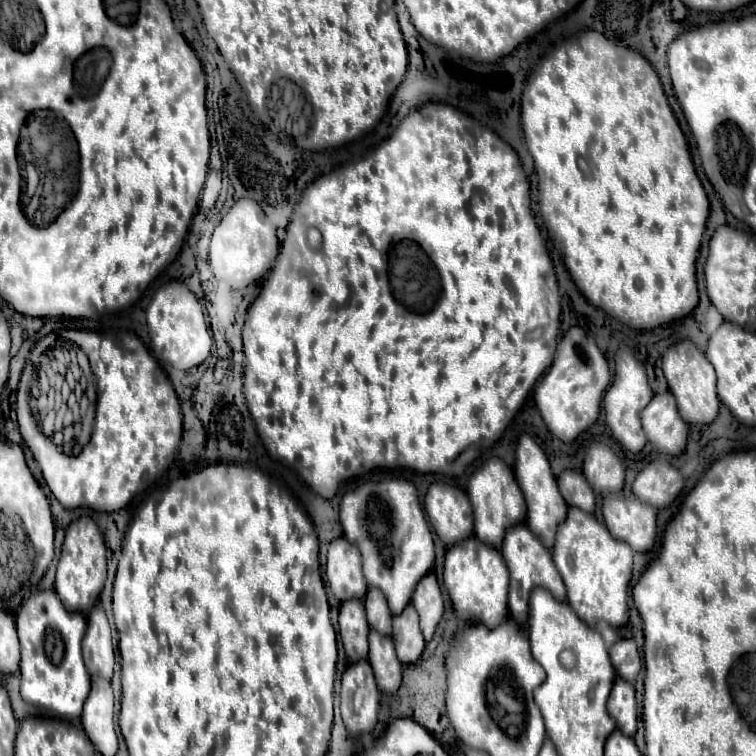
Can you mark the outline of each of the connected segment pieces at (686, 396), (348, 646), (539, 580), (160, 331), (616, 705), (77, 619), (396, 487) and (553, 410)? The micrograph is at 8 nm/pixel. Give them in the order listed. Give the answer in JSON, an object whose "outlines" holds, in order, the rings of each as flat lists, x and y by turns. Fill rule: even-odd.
{"outlines":[[[683,339,675,345,671,345,663,353,663,373,667,377,669,391,677,399,679,413,683,415,683,419,687,419,687,423,705,425,705,423,711,423,717,417,721,401,719,401,719,395,717,395,715,367,711,367,705,353,691,339]],[[349,599,341,603,339,613,339,633,345,645,345,653,351,663,367,657,367,635,369,635,369,623,363,611,361,599]],[[517,523,513,527,509,527,505,531,503,537,503,545,501,545,501,553,503,559,509,567,511,573,511,583,509,583,509,613,515,615,515,619,519,619,519,623,525,625,527,621,527,599,533,587,545,587,549,589,557,599,565,601,565,587,563,587,563,579,553,563,553,557,549,553,549,549,539,543,539,539,535,539,535,535,529,531,529,527,525,523]],[[169,281,163,287,159,287,159,291,153,295,147,307,147,327,154,357,183,371,201,365,213,345,201,303,197,295,181,281]],[[617,677,615,685,611,689,609,701,607,701,609,715,617,721,617,727,625,735,635,735,637,731,637,699,635,699,635,687,627,683,625,679]],[[41,589,23,599,19,611,15,613,15,623,21,641,19,671,23,701,41,705,65,721,77,721,91,691,91,675,81,653,81,641,87,629,83,613,67,611,55,589],[47,639,53,639,51,653,45,649]],[[391,477,375,485,363,481,355,489,347,491,339,505,339,519,343,535,357,543,363,557,363,573,371,587,379,587,387,595,387,603,393,615,399,615,411,601,415,585,435,561,435,543,425,513,421,509,417,487,403,479]],[[571,327,557,345,551,369,545,371,543,379,539,379,535,387,535,405,549,431,561,441,573,441,579,433,589,429,597,421,603,391,609,381,609,365,597,343,587,337,581,327]]]}

